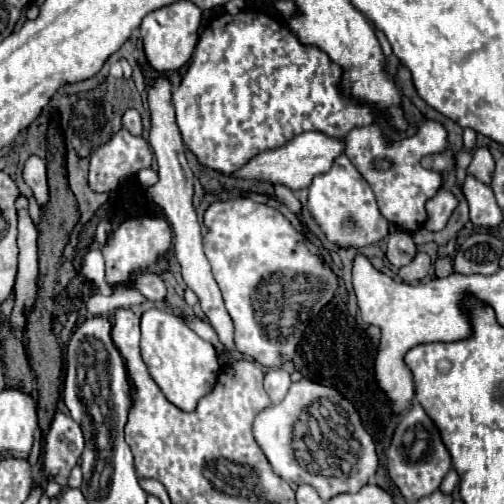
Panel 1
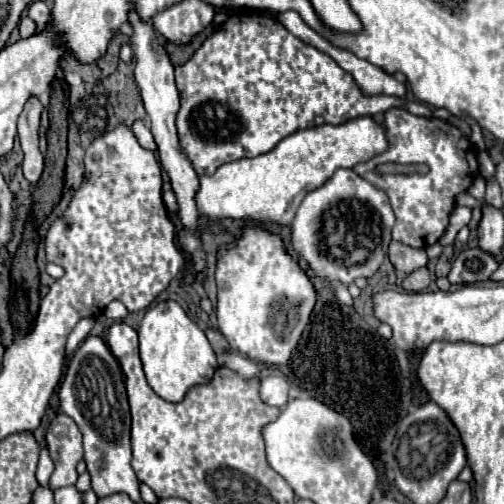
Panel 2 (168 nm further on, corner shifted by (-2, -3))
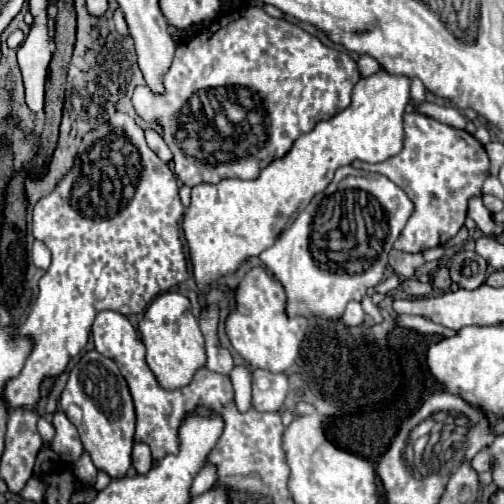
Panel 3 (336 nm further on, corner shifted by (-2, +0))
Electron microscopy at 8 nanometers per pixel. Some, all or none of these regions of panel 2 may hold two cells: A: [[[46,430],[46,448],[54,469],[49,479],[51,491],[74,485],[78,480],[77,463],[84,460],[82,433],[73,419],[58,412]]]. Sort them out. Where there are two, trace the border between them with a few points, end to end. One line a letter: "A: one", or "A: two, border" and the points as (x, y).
A: one

